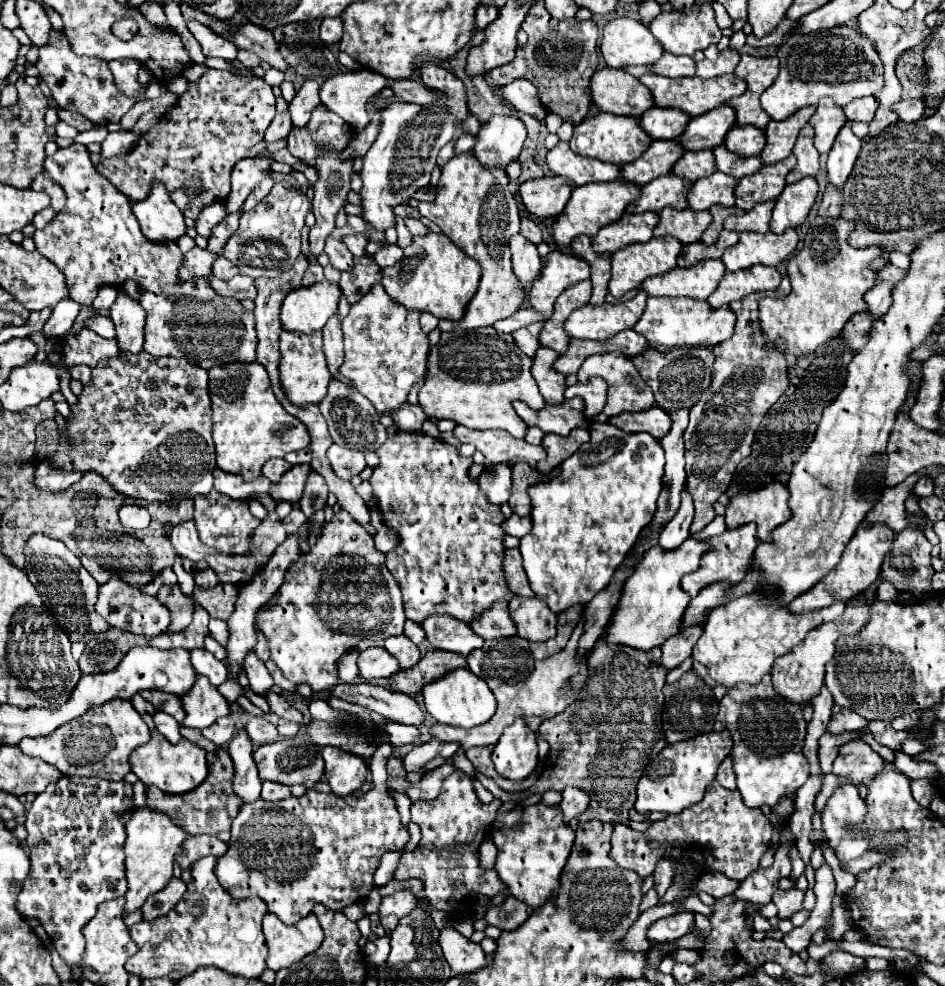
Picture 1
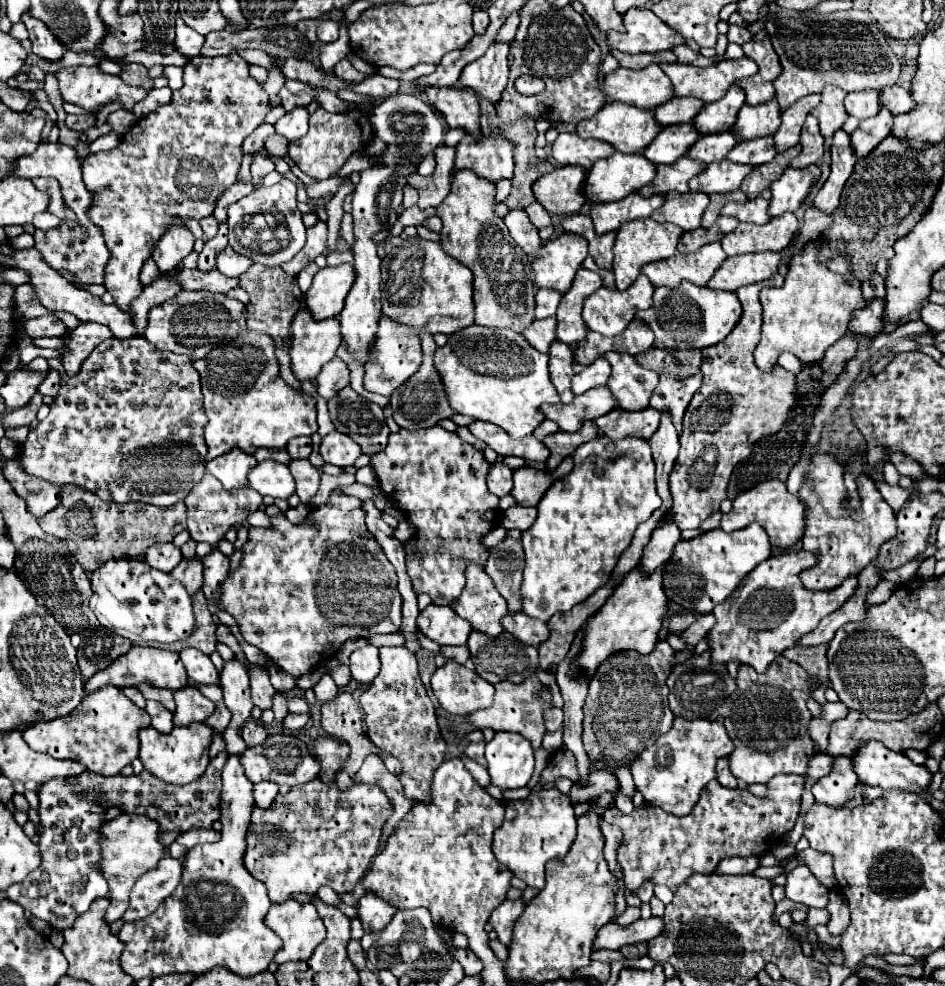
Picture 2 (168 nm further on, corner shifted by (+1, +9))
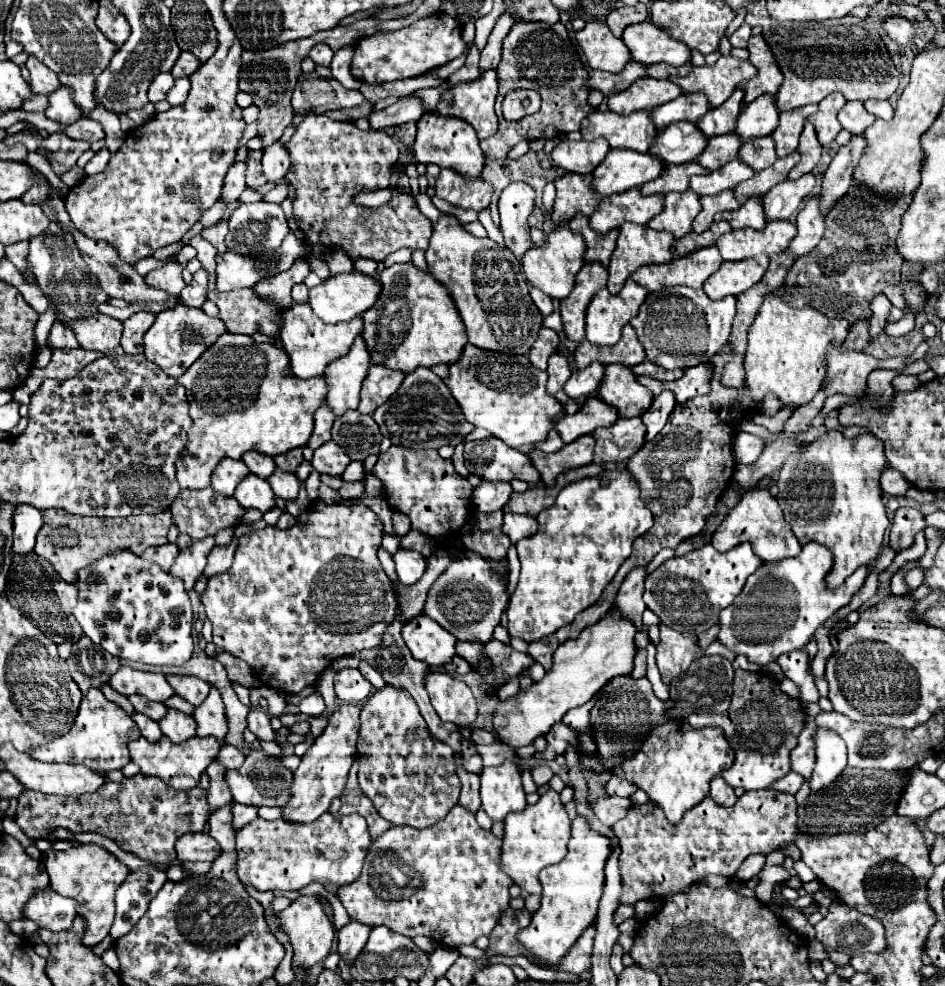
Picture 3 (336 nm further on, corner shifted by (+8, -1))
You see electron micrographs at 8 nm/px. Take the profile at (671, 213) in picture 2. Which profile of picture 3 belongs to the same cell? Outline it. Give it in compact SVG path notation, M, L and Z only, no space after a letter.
M686 189L684 193L668 193L664 195L664 209L654 219L650 219L650 227L656 231L670 231L674 237L682 237L692 231L692 221L700 213L700 197Z

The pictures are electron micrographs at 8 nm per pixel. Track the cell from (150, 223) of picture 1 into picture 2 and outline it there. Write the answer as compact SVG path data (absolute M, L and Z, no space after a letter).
M175 217L171 227L163 233L163 237L159 237L159 243L155 243L151 257L163 273L173 271L183 261L183 257L193 251L193 243L193 233L185 227L183 219Z

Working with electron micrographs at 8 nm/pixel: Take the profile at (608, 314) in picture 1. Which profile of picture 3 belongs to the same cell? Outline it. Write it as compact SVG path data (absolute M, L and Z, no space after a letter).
M628 279L618 295L600 289L586 311L586 339L594 345L616 345L622 327L638 313L646 295L648 291L634 279Z

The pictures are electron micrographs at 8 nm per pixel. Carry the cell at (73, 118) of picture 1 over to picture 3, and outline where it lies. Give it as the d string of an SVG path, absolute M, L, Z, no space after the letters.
M54 133L54 135L44 135L42 143L38 145L38 149L44 149L50 153L48 163L52 167L52 171L60 177L62 173L70 171L76 165L76 159L90 149L90 145L86 141L74 141L64 133Z

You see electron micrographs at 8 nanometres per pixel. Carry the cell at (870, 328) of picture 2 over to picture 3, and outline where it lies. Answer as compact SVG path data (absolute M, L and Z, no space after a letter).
M828 347L826 377L822 389L826 397L842 393L852 397L862 397L866 391L866 379L874 369L901 370L906 366L907 357L874 359L866 353L842 351L842 347Z

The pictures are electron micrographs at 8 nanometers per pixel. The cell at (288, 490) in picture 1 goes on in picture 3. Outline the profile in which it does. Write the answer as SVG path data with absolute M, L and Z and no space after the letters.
M248 475L244 477L244 481L240 481L240 485L236 487L234 499L244 507L244 509L258 509L262 513L270 511L274 507L274 493L268 485L266 479L260 479L256 475Z

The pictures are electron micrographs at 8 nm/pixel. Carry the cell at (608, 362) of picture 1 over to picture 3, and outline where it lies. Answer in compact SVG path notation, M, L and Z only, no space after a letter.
M608 365L598 387L598 397L618 409L620 417L642 417L652 405L652 391L640 385L624 365Z

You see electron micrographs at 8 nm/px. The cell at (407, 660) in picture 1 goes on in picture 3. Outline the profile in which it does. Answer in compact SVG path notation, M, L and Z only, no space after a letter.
M384 687L376 691L360 713L360 735L358 735L358 761L362 761L358 769L358 785L362 793L374 803L380 817L384 817L392 825L408 825L414 829L432 827L442 821L448 811L458 803L460 797L460 779L456 777L456 763L452 761L452 749L442 741L436 741L428 733L426 721L422 719L418 705L408 693L398 691L394 687Z

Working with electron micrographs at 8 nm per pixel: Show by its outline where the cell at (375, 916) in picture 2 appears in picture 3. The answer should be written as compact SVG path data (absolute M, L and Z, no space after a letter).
M350 921L346 927L338 931L338 953L348 965L352 965L358 953L362 951L362 947L368 941L368 935L370 935L370 927L358 921Z

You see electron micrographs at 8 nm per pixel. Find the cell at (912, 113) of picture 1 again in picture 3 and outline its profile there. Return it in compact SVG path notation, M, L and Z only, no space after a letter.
M868 99L864 101L864 107L868 113L872 113L874 117L880 117L884 121L890 121L892 115L894 115L894 109L888 101L880 101L880 99Z

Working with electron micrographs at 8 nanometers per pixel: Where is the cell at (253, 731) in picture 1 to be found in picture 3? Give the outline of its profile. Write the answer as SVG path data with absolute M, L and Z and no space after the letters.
M222 745L222 749L220 749L220 753L218 753L218 757L216 757L218 761L220 761L220 765L224 765L224 769L238 769L242 763L244 763L244 755L242 755L242 751L238 751L236 747L232 747L232 745Z

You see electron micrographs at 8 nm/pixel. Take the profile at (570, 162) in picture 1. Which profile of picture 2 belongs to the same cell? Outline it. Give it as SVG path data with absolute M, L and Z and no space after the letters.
M559 133L551 145L553 159L559 165L579 165L591 169L597 159L607 159L615 149L599 139L581 139L577 133Z

